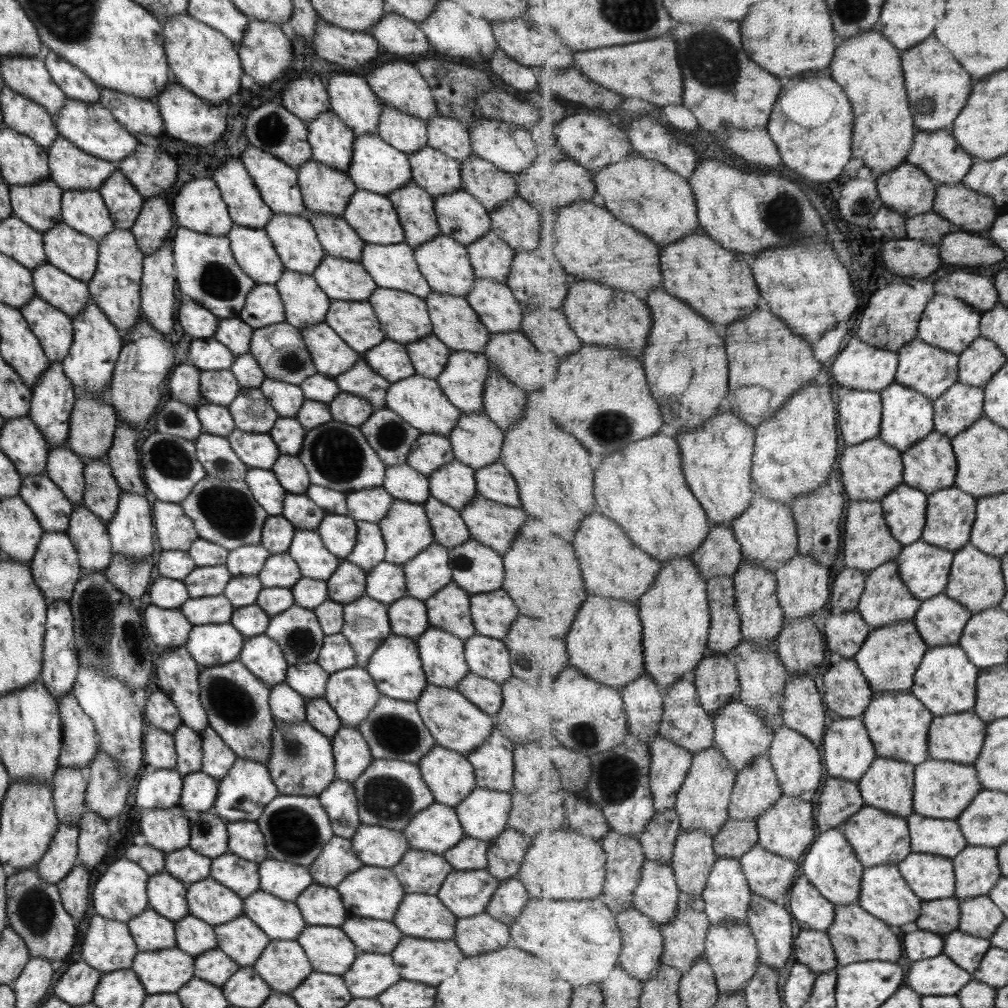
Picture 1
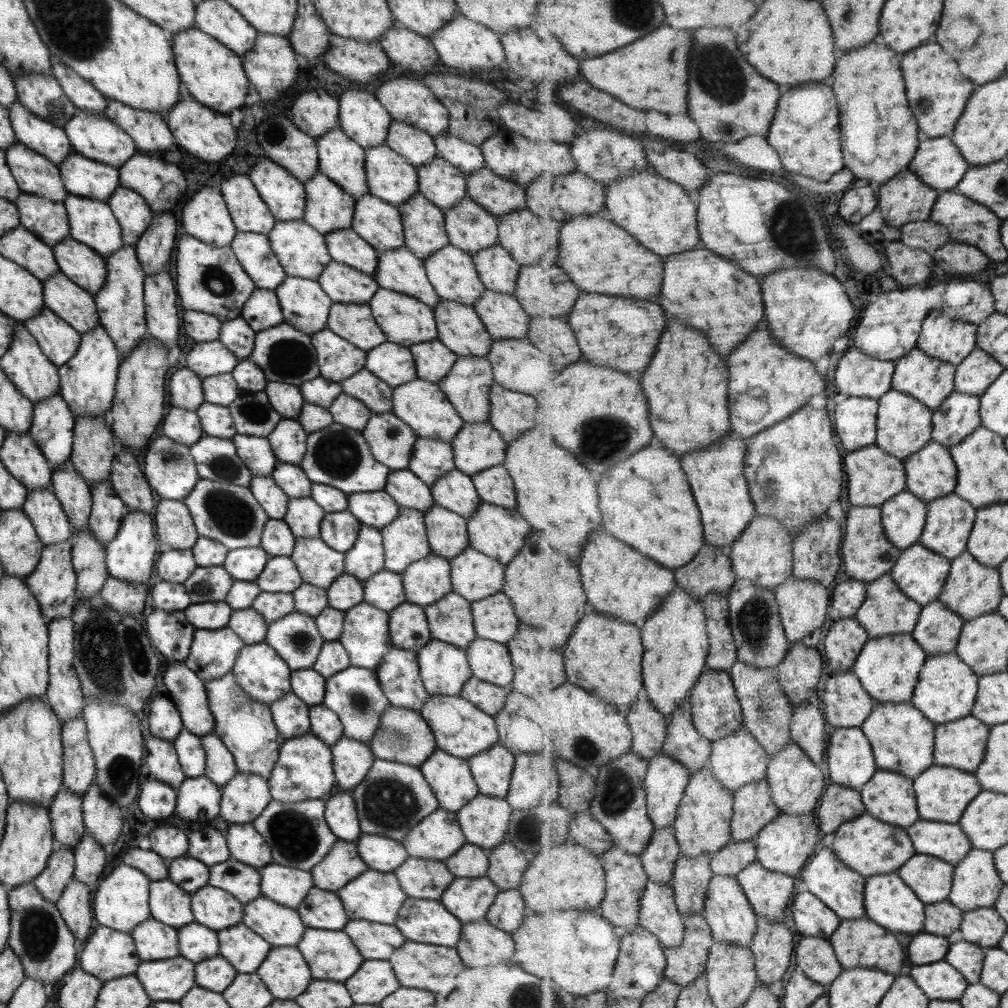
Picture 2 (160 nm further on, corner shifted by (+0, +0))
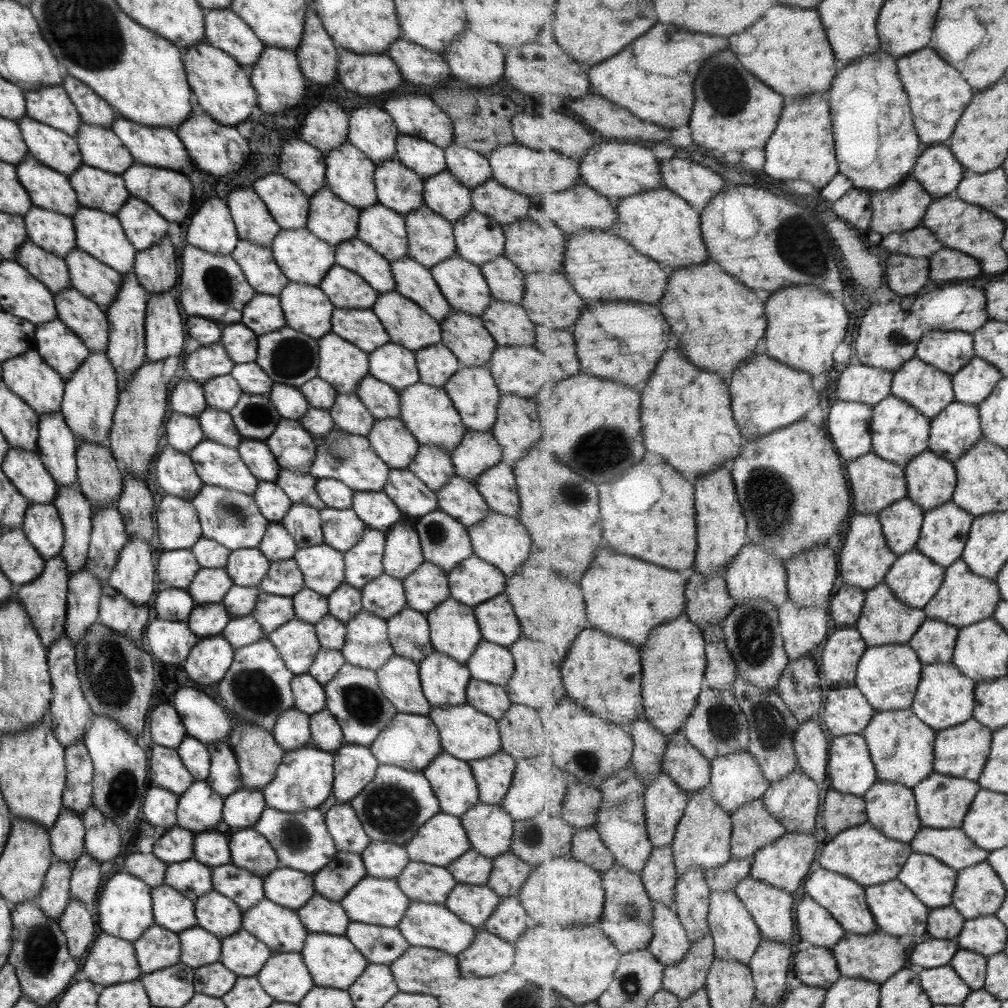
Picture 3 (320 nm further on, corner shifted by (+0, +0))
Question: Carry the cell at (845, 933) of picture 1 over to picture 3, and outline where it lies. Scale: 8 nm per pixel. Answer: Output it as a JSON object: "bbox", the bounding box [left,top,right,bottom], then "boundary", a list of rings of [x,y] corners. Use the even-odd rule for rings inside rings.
{"bbox":[832,929,907,984],"boundary":[[[880,929],[870,934],[846,932],[841,942],[838,942],[832,951],[836,955],[843,977],[865,978],[881,984],[887,982],[894,974],[899,973],[907,962],[907,950],[899,942],[899,937]]]}

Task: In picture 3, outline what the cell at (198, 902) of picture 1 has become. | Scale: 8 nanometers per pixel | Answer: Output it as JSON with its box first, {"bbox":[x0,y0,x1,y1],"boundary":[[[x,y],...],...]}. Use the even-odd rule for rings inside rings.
{"bbox":[193,890,242,938],"boundary":[[[211,890],[197,898],[193,904],[196,926],[209,931],[215,938],[227,938],[242,929],[241,911],[222,894]]]}

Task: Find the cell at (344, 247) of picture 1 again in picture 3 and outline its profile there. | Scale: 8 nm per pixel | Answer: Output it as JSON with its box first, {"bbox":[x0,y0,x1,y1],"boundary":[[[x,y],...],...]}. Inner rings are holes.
{"bbox":[333,237,394,294],"boundary":[[[353,237],[339,242],[333,250],[335,265],[360,276],[378,294],[394,291],[390,262],[364,242]]]}

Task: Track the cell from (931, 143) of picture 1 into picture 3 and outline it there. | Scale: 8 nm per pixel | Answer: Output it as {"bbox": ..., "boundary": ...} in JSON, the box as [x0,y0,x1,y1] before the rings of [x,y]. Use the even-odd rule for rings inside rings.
{"bbox":[911,142,968,199],"boundary":[[[946,142],[924,146],[911,176],[937,199],[952,196],[968,173]]]}

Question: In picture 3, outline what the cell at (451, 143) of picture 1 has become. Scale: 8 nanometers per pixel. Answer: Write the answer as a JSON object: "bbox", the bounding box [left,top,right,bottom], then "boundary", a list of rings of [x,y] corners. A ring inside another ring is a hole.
{"bbox":[444,142,491,190],"boundary":[[[454,142],[444,148],[444,161],[446,170],[470,190],[481,186],[491,177],[491,169],[485,157]]]}

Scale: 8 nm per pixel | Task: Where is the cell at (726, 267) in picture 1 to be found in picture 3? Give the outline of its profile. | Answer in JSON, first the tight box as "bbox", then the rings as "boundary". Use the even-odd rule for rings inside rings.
{"bbox":[661,264,768,376],"boundary":[[[711,264],[677,270],[661,300],[661,312],[669,318],[673,332],[679,336],[679,346],[689,354],[693,364],[701,364],[701,368],[709,372],[732,376],[755,354],[761,338],[766,338],[768,318],[765,302],[761,302],[751,288],[723,270],[723,267],[717,270]]]}

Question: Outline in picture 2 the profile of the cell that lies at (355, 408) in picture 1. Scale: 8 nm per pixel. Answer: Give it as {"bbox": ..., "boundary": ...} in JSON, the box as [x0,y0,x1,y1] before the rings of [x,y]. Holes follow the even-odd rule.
{"bbox":[326,392,371,432],"boundary":[[[343,392],[336,396],[326,409],[331,413],[333,422],[359,432],[363,431],[371,415],[361,401]]]}

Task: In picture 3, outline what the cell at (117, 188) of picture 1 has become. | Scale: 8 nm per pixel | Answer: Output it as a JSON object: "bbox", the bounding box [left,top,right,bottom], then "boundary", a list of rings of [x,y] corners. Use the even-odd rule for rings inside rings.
{"bbox":[116,196,168,251],"boundary":[[[129,196],[116,212],[119,224],[136,251],[147,250],[166,237],[168,222],[146,202]]]}

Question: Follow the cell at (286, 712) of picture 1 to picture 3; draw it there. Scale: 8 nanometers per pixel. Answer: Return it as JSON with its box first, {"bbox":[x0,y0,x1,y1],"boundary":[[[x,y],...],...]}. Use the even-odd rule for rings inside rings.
{"bbox":[270,708,311,751],"boundary":[[[290,708],[277,717],[270,733],[284,751],[308,745],[311,738],[308,715]]]}

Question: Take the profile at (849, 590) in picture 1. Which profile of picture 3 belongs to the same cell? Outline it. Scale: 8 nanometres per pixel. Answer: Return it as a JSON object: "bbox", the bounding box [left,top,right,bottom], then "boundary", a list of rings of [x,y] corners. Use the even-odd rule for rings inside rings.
{"bbox":[829,584,867,628],"boundary":[[[843,584],[829,603],[836,628],[855,627],[862,615],[867,592],[859,586]]]}

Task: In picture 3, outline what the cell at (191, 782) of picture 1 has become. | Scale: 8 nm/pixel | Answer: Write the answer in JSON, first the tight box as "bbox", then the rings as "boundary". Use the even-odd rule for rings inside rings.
{"bbox":[176,780,223,834],"boundary":[[[193,780],[177,798],[176,826],[194,834],[214,830],[215,824],[222,820],[223,800],[207,782]]]}

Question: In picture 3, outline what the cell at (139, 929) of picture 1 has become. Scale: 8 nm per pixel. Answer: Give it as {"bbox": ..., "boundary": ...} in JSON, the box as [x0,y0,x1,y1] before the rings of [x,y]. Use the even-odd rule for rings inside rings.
{"bbox":[132,924,180,974],"boundary":[[[155,924],[147,928],[132,945],[140,974],[149,974],[180,961],[180,940],[177,934]]]}

